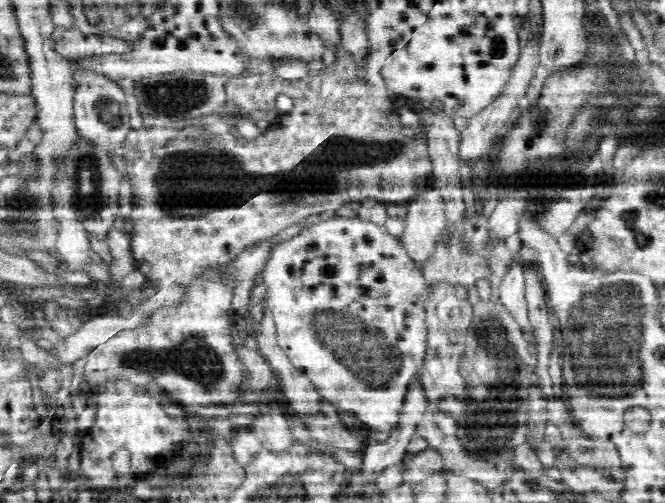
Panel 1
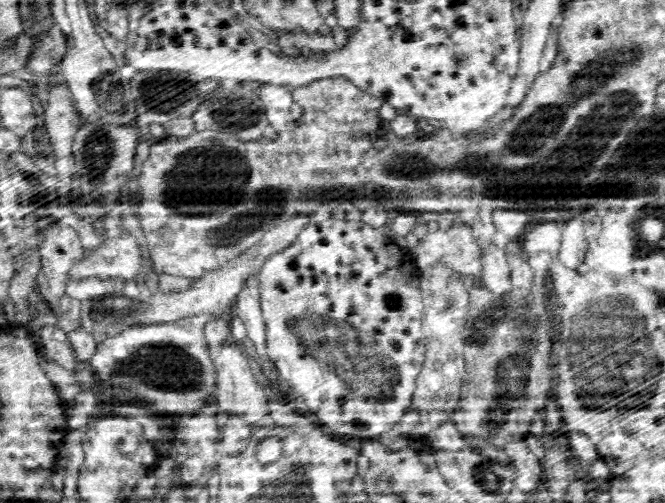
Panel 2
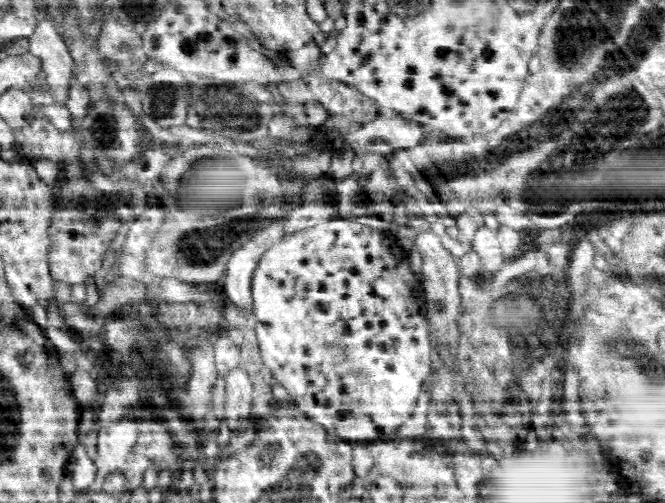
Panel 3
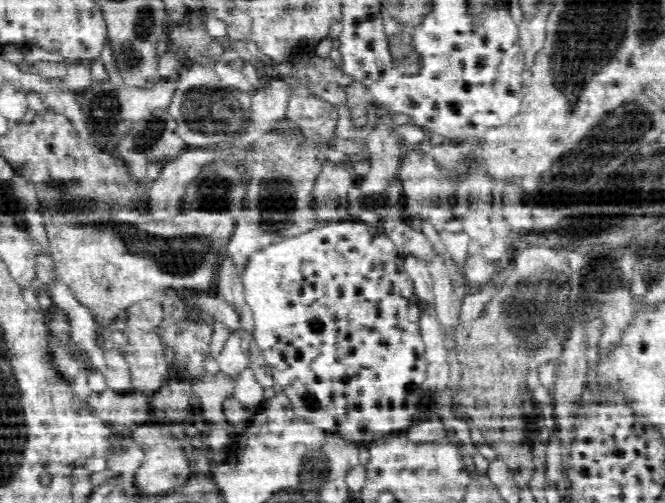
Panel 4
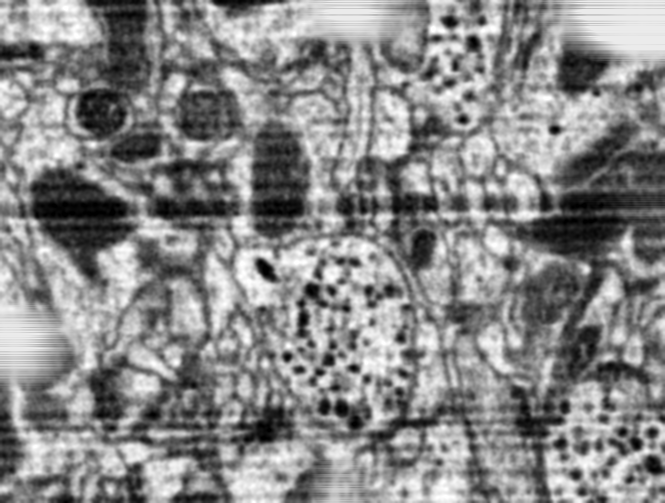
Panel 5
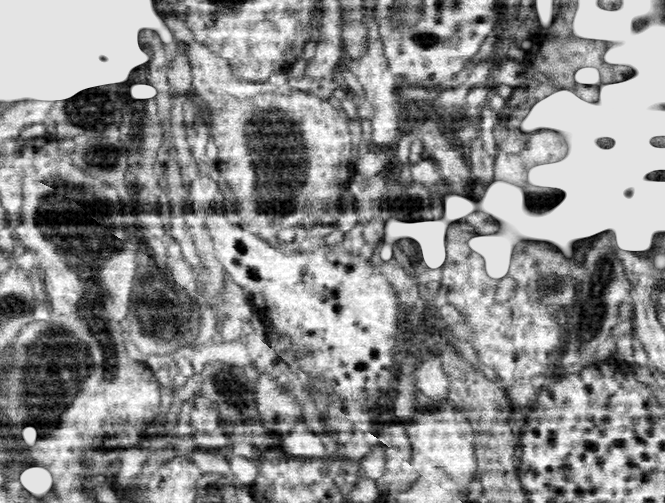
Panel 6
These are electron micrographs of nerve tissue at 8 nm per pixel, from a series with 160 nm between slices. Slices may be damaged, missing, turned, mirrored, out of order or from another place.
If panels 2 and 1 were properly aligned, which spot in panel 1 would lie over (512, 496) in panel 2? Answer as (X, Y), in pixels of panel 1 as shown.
(518, 489)

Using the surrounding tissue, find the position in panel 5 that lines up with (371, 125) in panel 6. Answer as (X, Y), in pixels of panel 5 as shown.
(377, 130)

